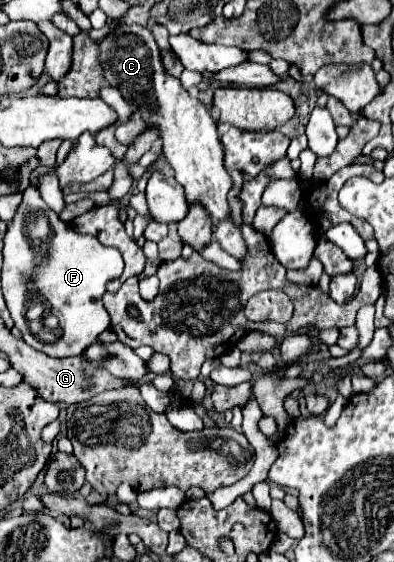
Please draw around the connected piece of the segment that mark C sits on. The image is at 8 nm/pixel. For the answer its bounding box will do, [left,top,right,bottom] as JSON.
[101,34,233,226]

